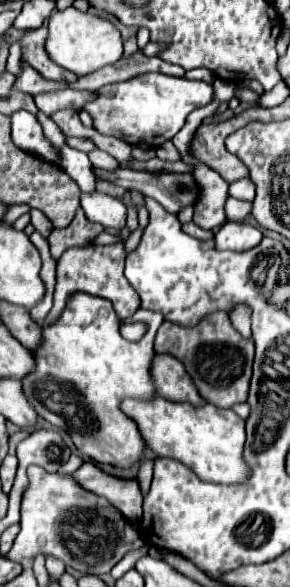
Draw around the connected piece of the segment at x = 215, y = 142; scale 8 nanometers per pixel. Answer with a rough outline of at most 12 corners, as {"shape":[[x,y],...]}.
{"shape":[[254,111],[224,123],[202,123],[192,153],[226,183],[248,177],[224,139],[250,123]]}

